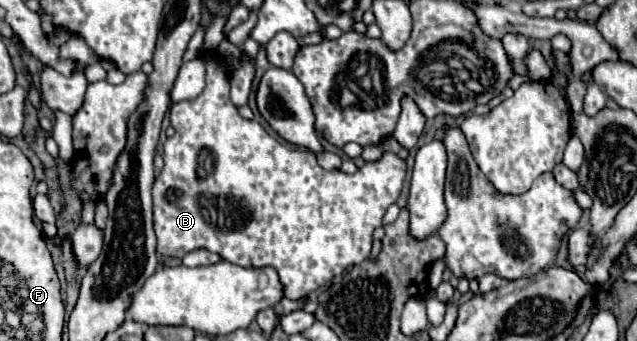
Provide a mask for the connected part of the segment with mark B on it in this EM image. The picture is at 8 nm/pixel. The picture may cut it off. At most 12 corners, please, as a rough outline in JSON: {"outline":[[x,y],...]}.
{"outline":[[229,100],[171,106],[157,254],[277,270],[301,300],[369,258],[407,164],[323,170]]}

